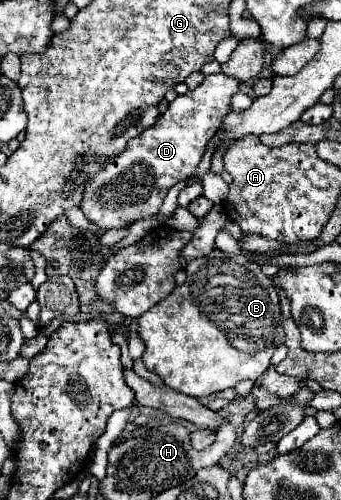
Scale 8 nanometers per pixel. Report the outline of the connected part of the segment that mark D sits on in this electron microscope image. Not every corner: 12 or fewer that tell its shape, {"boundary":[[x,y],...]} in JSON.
{"boundary":[[219,72],[85,180],[109,230],[195,174],[239,84]]}

